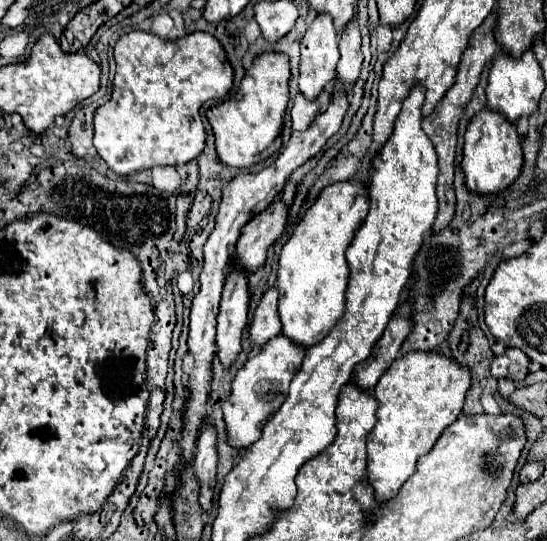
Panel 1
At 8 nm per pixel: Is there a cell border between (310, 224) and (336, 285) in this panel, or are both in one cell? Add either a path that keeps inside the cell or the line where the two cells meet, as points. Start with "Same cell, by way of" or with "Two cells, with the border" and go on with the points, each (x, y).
Same cell, by way of (318, 246)

